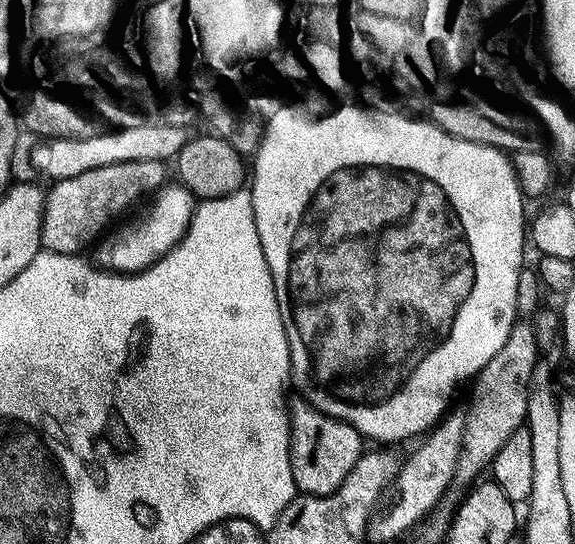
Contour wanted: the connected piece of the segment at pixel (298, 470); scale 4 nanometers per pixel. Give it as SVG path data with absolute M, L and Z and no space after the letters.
M293 404L289 417L289 457L291 474L298 493L307 496L326 496L340 486L351 474L355 462L363 454L363 437L346 420L338 420L320 407Z

